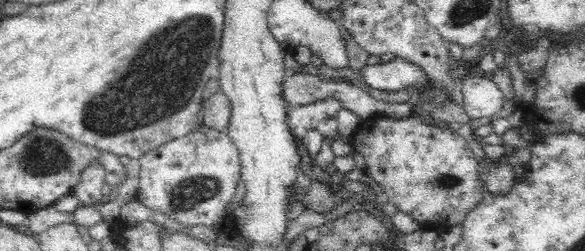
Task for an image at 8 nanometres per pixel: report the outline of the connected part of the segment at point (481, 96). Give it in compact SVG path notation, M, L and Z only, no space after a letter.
M471 75L461 82L462 108L471 119L492 117L503 105L504 95L498 85L489 76Z

